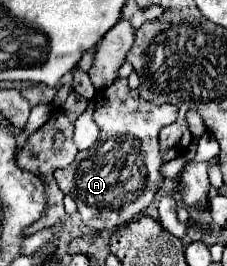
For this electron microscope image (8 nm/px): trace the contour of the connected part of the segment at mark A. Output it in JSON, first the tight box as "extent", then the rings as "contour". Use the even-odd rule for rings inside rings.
{"extent":[54,79,176,231],"contour":[[[116,79],[110,87],[96,91],[92,119],[100,127],[100,137],[90,149],[80,151],[72,165],[54,173],[60,191],[76,201],[82,221],[96,231],[112,229],[138,217],[152,203],[164,181],[160,175],[158,133],[176,121],[176,107],[158,107],[138,97],[130,99],[128,91],[126,79]]]}

